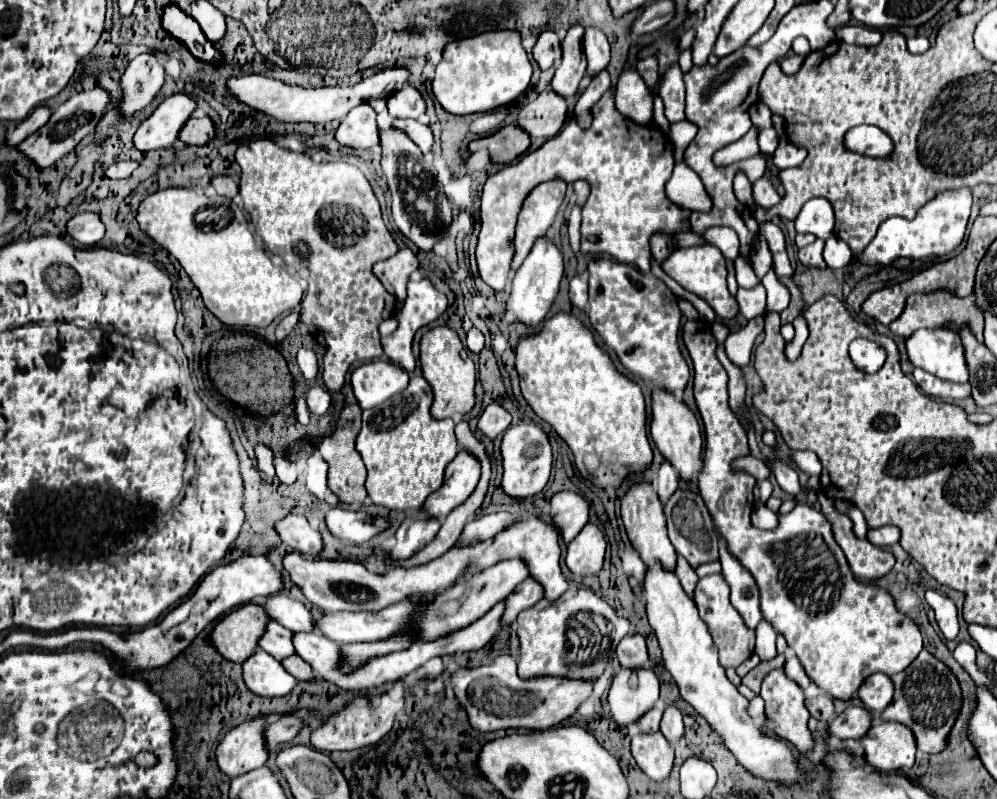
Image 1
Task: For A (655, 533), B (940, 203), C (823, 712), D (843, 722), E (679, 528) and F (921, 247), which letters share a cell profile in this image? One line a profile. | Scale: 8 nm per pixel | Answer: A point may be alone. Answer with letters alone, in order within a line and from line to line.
A
B F
C
D
E

